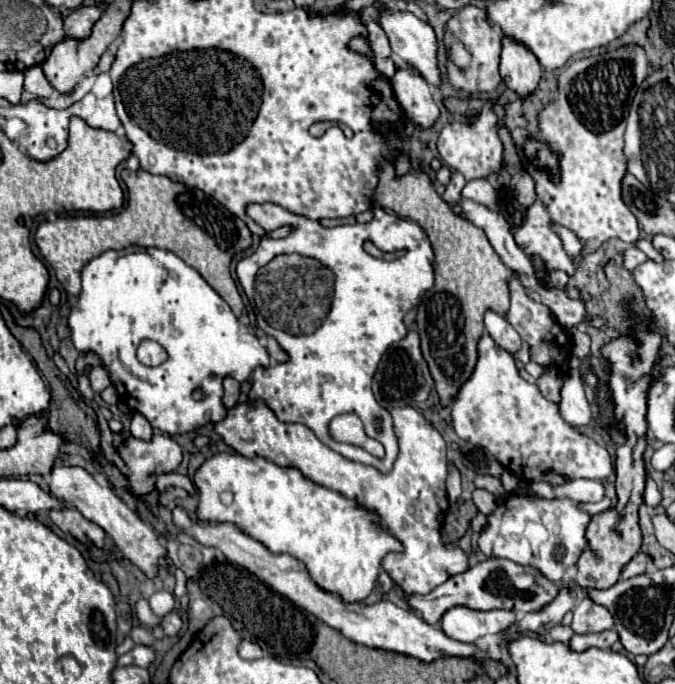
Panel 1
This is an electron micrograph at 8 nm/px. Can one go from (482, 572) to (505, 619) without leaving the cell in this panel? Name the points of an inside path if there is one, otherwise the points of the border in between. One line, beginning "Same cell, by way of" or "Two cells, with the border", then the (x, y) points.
Two cells, with the border (439, 627), (442, 616), (450, 608), (455, 608), (456, 606), (467, 606), (472, 608), (472, 610), (482, 612), (504, 609), (514, 611), (519, 615)

